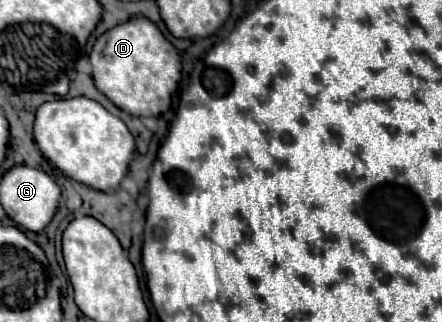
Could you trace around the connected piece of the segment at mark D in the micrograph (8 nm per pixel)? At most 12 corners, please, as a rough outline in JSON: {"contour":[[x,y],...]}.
{"contour":[[144,16],[92,48],[96,88],[132,116],[164,114],[178,50]]}

